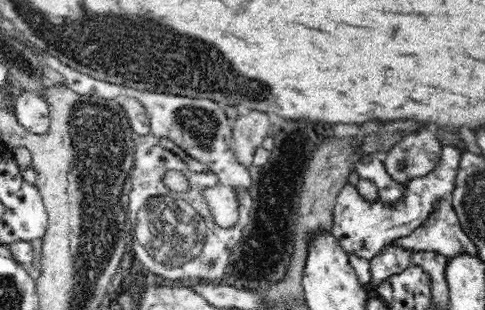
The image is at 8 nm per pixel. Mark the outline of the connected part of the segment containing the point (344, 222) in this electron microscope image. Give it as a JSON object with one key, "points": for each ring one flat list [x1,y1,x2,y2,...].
{"points":[[444,146,440,160,426,176,403,183,406,194,398,204,384,204,378,200,366,201,360,196,357,186,348,184,339,192,333,210,332,236,345,254,354,254,365,260,375,258,382,248,390,245,394,238,408,236,426,222,438,208,438,202,450,200,455,189,455,178,459,169,461,154,454,146]]}

